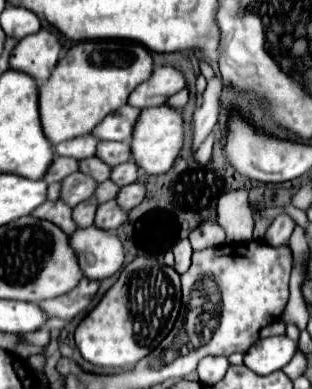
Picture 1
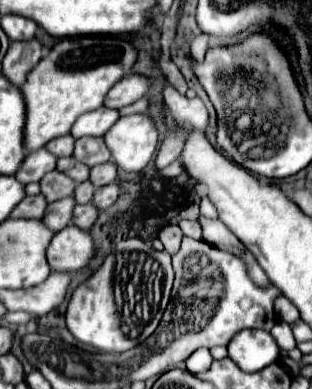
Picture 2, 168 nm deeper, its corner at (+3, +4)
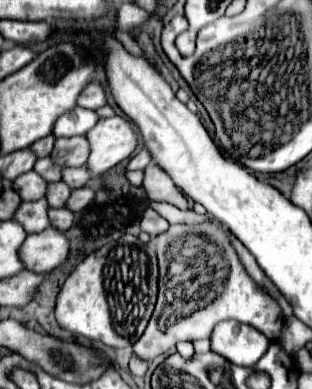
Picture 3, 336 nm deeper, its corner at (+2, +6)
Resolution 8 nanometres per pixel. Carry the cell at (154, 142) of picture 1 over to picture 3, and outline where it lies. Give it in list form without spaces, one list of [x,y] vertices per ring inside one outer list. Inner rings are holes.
[[[125,116],[101,118],[95,128],[89,130],[87,140],[91,144],[91,154],[87,168],[93,172],[107,172],[123,160],[129,160],[137,150],[137,134],[133,124]]]

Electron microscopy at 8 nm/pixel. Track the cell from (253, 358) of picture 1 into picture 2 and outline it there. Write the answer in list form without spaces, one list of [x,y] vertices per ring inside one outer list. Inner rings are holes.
[[[240,330],[226,346],[228,358],[244,372],[256,372],[276,362],[280,348],[270,332],[264,330]]]

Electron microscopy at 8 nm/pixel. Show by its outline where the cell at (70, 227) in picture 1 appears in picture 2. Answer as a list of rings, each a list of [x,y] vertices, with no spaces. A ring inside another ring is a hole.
[[[24,196],[20,204],[10,212],[10,218],[42,218],[46,208],[44,196]]]

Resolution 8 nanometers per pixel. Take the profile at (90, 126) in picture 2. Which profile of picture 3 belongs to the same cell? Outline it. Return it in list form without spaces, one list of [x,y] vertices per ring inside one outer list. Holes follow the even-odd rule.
[[[75,108],[57,120],[57,124],[53,126],[53,134],[57,138],[87,134],[97,124],[97,120],[99,120],[97,112],[87,108]]]

